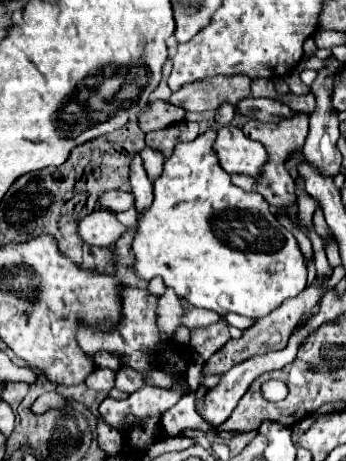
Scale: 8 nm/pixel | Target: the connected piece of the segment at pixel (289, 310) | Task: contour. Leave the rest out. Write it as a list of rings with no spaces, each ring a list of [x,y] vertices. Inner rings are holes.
[[[320,277],[314,279],[314,281],[300,293],[300,297],[294,297],[294,299],[290,299],[290,301],[284,301],[274,313],[270,313],[270,315],[262,317],[262,319],[256,319],[252,327],[248,327],[248,329],[242,331],[242,337],[240,337],[240,339],[230,339],[230,341],[224,345],[224,349],[218,349],[218,353],[214,353],[214,357],[210,357],[210,359],[206,361],[204,371],[210,373],[210,375],[214,375],[214,373],[226,373],[232,365],[236,365],[236,363],[240,363],[240,361],[244,361],[244,359],[248,359],[248,357],[254,357],[254,355],[260,355],[260,353],[266,353],[266,351],[282,349],[282,347],[286,345],[286,341],[288,341],[292,329],[302,321],[302,317],[306,317],[306,315],[316,307],[316,303],[318,303],[318,299],[320,299],[320,293],[322,293],[322,289],[326,287],[326,281],[328,281],[328,279],[320,279]]]

